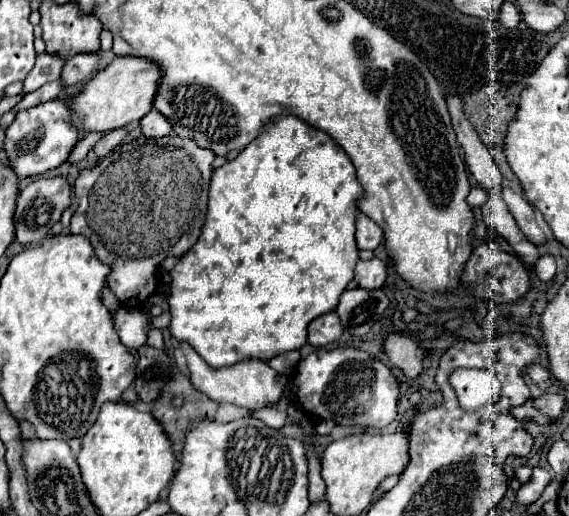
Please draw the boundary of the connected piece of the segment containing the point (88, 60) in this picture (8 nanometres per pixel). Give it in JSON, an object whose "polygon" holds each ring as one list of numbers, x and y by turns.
{"polygon":[[80,53,80,55,70,57,64,63,64,71,60,75,62,85,70,87,76,83,88,81,98,71,98,61,100,61,100,57,96,53]]}

